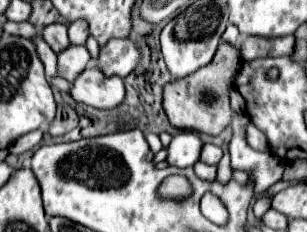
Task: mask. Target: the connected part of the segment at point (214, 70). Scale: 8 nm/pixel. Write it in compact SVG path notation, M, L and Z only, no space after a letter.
M222 43L214 59L208 65L204 65L204 69L198 69L188 77L166 83L162 93L162 109L170 125L176 129L188 129L188 131L198 131L206 135L220 135L228 127L232 117L228 91L234 85L234 77L238 75L240 65L242 65L240 51L228 43Z

